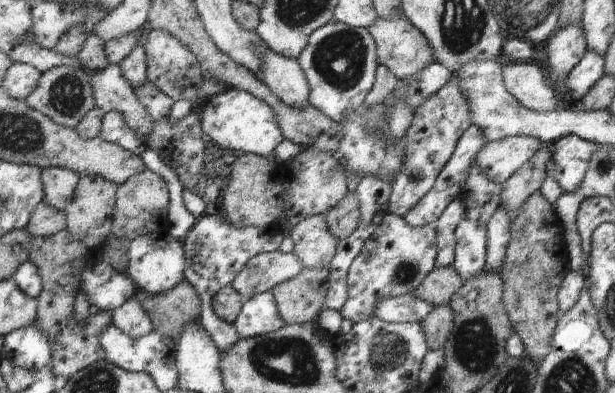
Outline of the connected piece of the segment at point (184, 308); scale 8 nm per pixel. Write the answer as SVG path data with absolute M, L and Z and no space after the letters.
M185 280L160 295L148 295L136 286L134 298L142 304L155 330L175 344L187 323L193 320L200 322L201 299L195 288Z

